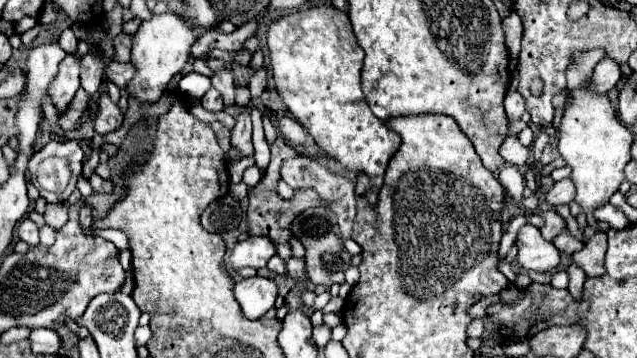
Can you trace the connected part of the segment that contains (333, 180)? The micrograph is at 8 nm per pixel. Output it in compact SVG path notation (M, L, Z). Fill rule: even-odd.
M295 155L293 159L287 159L281 167L281 179L293 187L293 189L299 189L299 187L311 187L317 191L317 195L327 201L329 209L337 215L337 225L341 227L341 237L343 241L351 239L351 229L353 229L353 219L355 219L355 209L357 209L357 201L355 201L355 185L349 177L345 177L343 173L337 173L333 171L325 159L319 159L319 157L307 157L307 155Z

